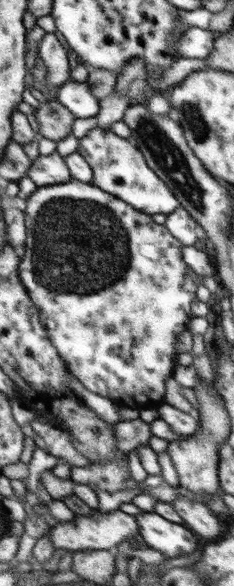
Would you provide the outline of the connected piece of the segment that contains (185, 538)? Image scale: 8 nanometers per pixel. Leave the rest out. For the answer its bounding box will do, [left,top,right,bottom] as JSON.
[135,512,197,559]

